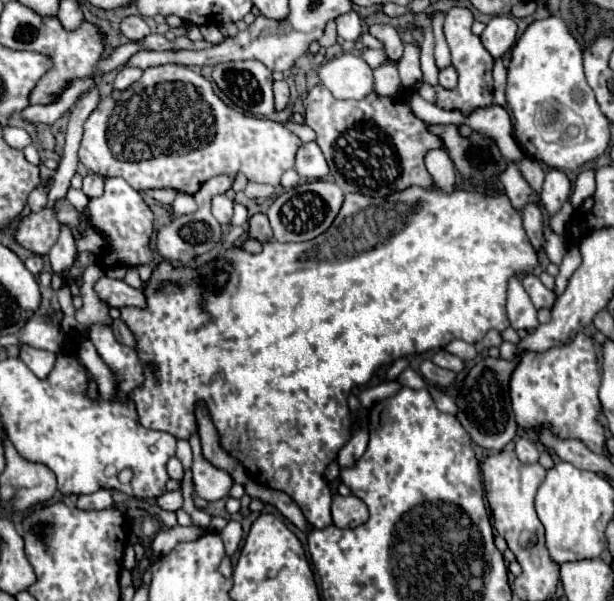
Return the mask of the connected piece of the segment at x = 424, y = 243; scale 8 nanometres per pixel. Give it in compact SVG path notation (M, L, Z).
M412 187L406 189L404 193L396 193L388 199L376 201L360 193L348 193L336 221L330 225L326 233L322 233L312 241L304 243L268 241L264 243L260 253L246 253L242 247L226 249L226 253L222 253L222 267L218 271L226 271L230 275L230 281L222 289L212 285L212 273L216 273L212 263L200 267L174 267L168 261L158 263L142 289L146 297L146 307L122 309L122 321L128 325L128 329L136 339L136 353L144 367L144 381L142 385L138 385L134 391L128 393L128 399L134 401L136 411L140 415L140 423L144 427L166 431L176 439L190 439L194 433L198 433L196 403L204 403L220 435L224 451L230 453L252 477L256 477L258 483L288 493L302 509L308 525L312 525L314 529L324 529L332 523L330 517L332 493L324 481L324 469L332 459L336 459L340 447L350 439L352 429L350 407L348 407L350 391L356 385L368 383L378 367L392 365L402 355L440 349L446 347L452 339L476 343L484 339L484 335L490 329L504 331L506 327L510 327L506 317L508 279L518 273L534 271L537 264L538 254L522 229L520 215L512 209L506 195L482 197L478 193L466 193L462 189L456 189L452 195L446 195L440 193L438 189L426 191Z

